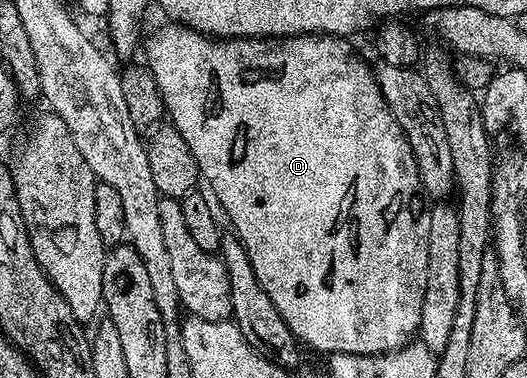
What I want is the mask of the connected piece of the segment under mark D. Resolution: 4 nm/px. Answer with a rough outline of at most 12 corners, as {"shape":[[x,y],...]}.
{"shape":[[331,33],[142,55],[305,348],[417,338],[429,208]]}

